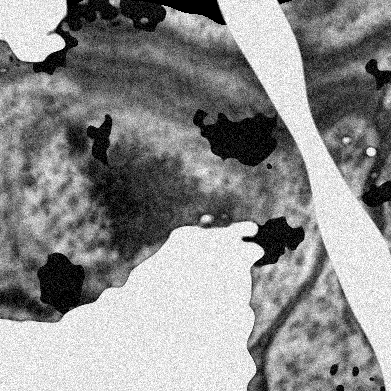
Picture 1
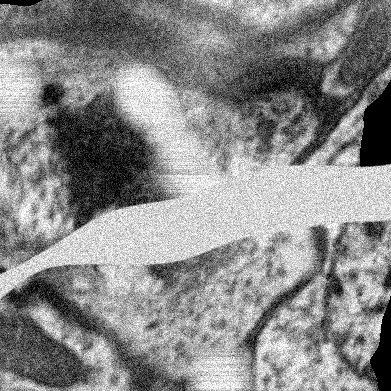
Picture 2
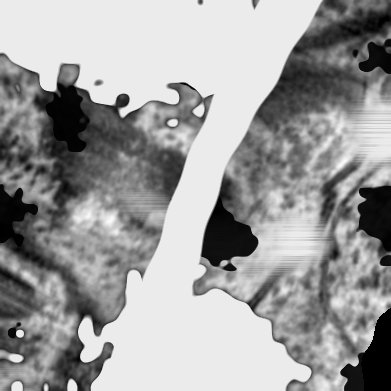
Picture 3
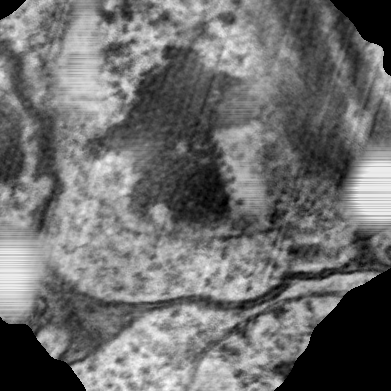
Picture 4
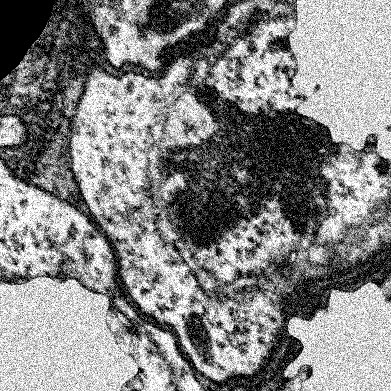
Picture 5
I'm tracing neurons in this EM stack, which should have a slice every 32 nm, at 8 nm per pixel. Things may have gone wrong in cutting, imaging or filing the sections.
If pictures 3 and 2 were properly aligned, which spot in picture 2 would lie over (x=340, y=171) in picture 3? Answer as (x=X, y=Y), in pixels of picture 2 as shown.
(x=306, y=148)

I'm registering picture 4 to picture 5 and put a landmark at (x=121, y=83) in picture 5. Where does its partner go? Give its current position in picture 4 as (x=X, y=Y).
(x=48, y=224)

